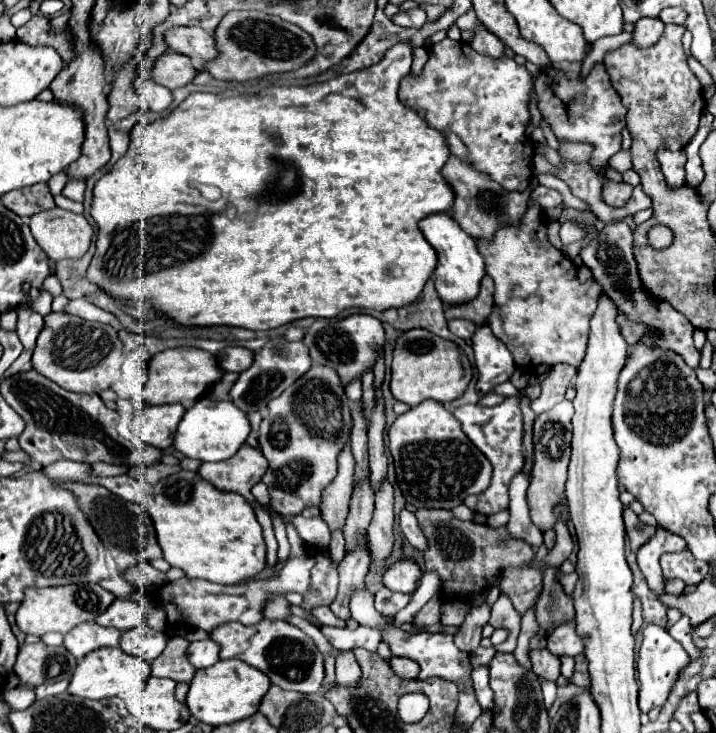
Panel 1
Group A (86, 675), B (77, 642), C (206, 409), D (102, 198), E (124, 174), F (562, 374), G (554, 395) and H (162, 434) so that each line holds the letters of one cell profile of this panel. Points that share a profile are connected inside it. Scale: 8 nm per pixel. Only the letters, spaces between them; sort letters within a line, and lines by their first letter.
A
B
C
D E
F G
H

